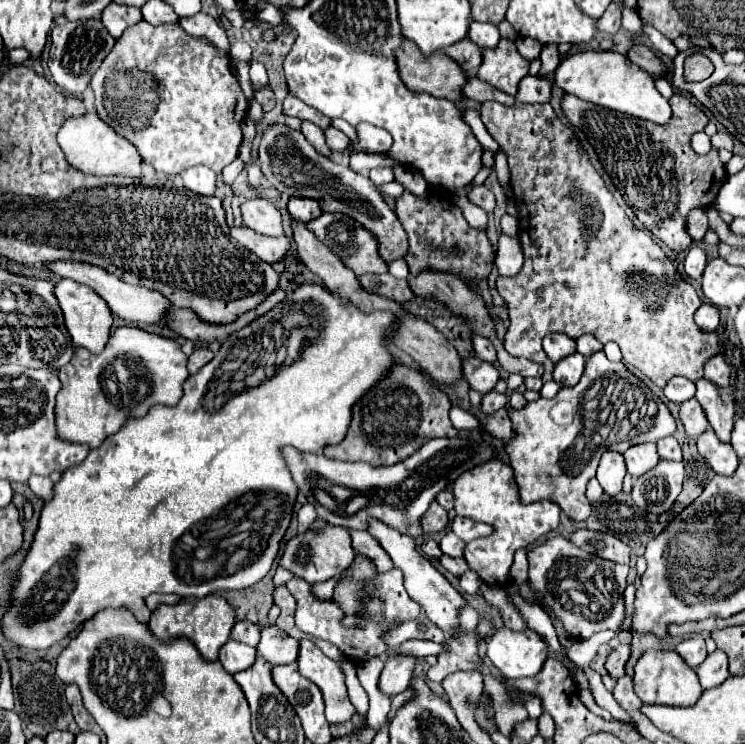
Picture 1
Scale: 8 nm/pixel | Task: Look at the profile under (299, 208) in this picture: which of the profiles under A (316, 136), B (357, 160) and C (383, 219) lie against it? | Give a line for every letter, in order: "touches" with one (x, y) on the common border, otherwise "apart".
A: apart
B: apart
C: touches (308, 198)

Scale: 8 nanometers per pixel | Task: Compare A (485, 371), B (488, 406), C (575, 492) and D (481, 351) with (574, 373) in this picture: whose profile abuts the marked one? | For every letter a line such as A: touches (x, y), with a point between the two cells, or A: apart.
A: apart
B: apart
C: touches (579, 378)
D: apart

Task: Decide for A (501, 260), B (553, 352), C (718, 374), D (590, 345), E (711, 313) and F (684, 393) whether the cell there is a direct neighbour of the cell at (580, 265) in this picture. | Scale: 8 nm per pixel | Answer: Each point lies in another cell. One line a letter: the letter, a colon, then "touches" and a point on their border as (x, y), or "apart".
A: touches (522, 263)
B: touches (554, 332)
C: touches (705, 362)
D: touches (593, 335)
E: touches (697, 324)
F: touches (680, 375)

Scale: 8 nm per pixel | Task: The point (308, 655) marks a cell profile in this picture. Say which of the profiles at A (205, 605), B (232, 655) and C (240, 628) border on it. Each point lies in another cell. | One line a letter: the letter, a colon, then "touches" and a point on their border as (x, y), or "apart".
A: apart
B: apart
C: apart

